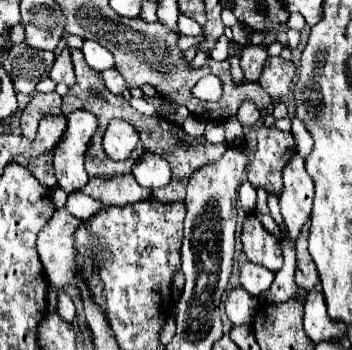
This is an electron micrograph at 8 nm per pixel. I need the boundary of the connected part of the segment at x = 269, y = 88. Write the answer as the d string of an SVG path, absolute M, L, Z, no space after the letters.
M269 57L259 77L259 85L273 97L273 101L283 101L291 93L295 75L297 67L293 61L287 61L283 57Z

